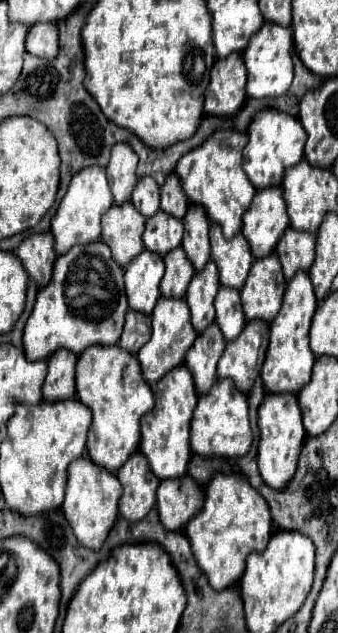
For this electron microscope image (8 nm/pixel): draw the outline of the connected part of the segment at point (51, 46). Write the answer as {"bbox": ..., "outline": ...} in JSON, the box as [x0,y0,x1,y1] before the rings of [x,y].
{"bbox":[26,24,58,58],"outline":[[[34,24],[26,36],[26,52],[38,58],[54,58],[58,54],[56,24]]]}

